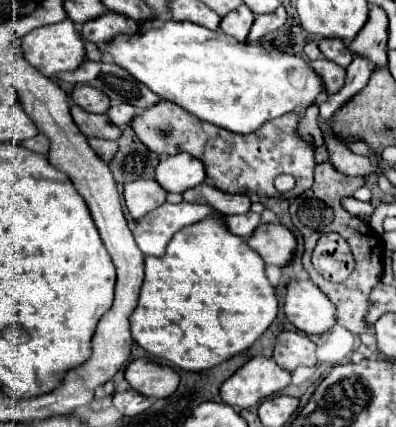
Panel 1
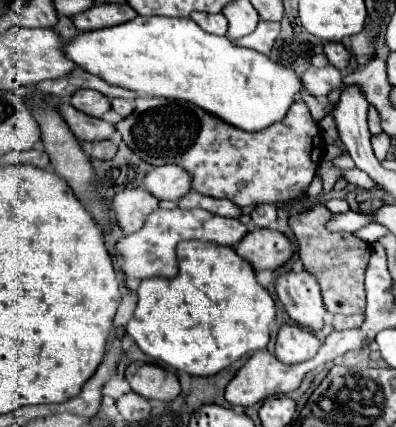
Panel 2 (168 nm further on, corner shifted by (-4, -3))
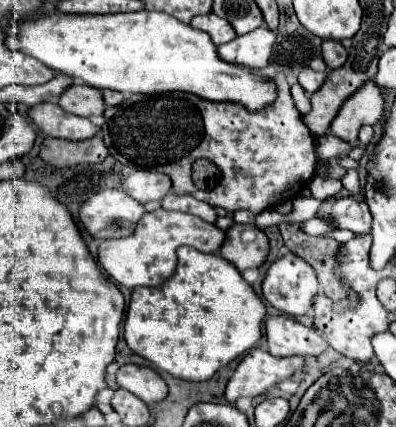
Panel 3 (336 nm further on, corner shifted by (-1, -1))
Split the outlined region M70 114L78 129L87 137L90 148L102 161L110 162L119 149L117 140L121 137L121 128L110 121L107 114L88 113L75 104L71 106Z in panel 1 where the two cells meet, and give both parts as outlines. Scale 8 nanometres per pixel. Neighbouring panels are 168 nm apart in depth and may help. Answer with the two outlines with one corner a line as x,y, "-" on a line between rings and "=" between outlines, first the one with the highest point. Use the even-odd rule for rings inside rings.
75,104
71,106
70,114
78,129
87,138
118,140
121,137
121,128
110,121
107,114
88,113
=
87,138
90,148
98,154
102,161
110,162
113,159
113,154
119,149
117,140
106,140
99,138

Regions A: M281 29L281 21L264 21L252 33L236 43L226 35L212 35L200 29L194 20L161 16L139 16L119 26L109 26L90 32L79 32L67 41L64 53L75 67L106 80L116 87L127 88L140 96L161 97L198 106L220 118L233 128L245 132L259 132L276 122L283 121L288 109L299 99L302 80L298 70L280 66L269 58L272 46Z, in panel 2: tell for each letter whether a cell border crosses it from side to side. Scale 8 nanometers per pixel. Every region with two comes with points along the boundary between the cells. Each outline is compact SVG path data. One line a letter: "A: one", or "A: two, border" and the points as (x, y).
A: two, border (235, 43), (256, 49), (268, 55)

